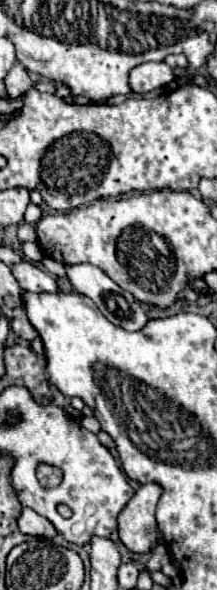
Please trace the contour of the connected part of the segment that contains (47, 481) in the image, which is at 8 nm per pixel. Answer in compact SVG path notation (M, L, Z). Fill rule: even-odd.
M41 463L37 467L37 477L41 479L41 485L45 487L55 487L61 483L63 479L63 473L59 467L53 467L53 465L47 465L47 463Z

